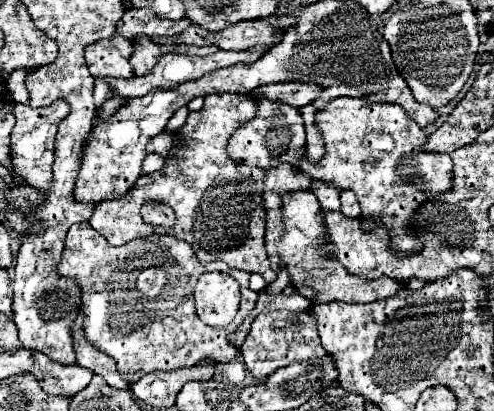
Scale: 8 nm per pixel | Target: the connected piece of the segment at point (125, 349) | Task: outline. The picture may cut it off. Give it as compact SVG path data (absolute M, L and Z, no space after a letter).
M77 223L67 231L57 273L77 281L81 287L81 313L87 341L115 359L117 371L127 383L135 383L151 371L191 367L203 357L219 363L231 363L239 357L241 351L229 341L229 335L251 315L257 293L247 285L247 271L231 269L221 261L209 263L209 267L241 279L239 315L225 329L213 329L199 321L193 309L193 287L199 275L207 273L207 263L195 257L187 241L175 237L149 235L115 247L89 223Z

